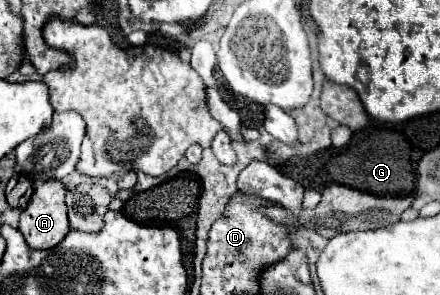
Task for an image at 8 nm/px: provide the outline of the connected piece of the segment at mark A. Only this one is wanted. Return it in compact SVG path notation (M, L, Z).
M58 180L42 182L20 216L18 230L34 250L54 248L68 234L68 214L64 204L66 188Z

